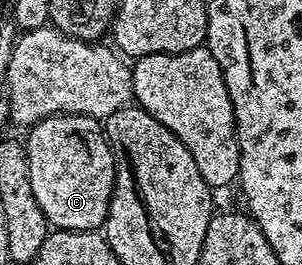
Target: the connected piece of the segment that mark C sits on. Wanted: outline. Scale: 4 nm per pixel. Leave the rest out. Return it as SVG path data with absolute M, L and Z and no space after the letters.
M47 116L38 124L30 125L28 136L25 136L25 147L27 149L27 161L29 162L29 182L33 186L33 198L37 198L37 206L45 214L48 225L52 229L73 230L74 232L93 232L102 229L107 220L107 211L111 205L111 195L113 194L115 184L115 153L111 150L111 142L107 138L104 125L91 116Z

